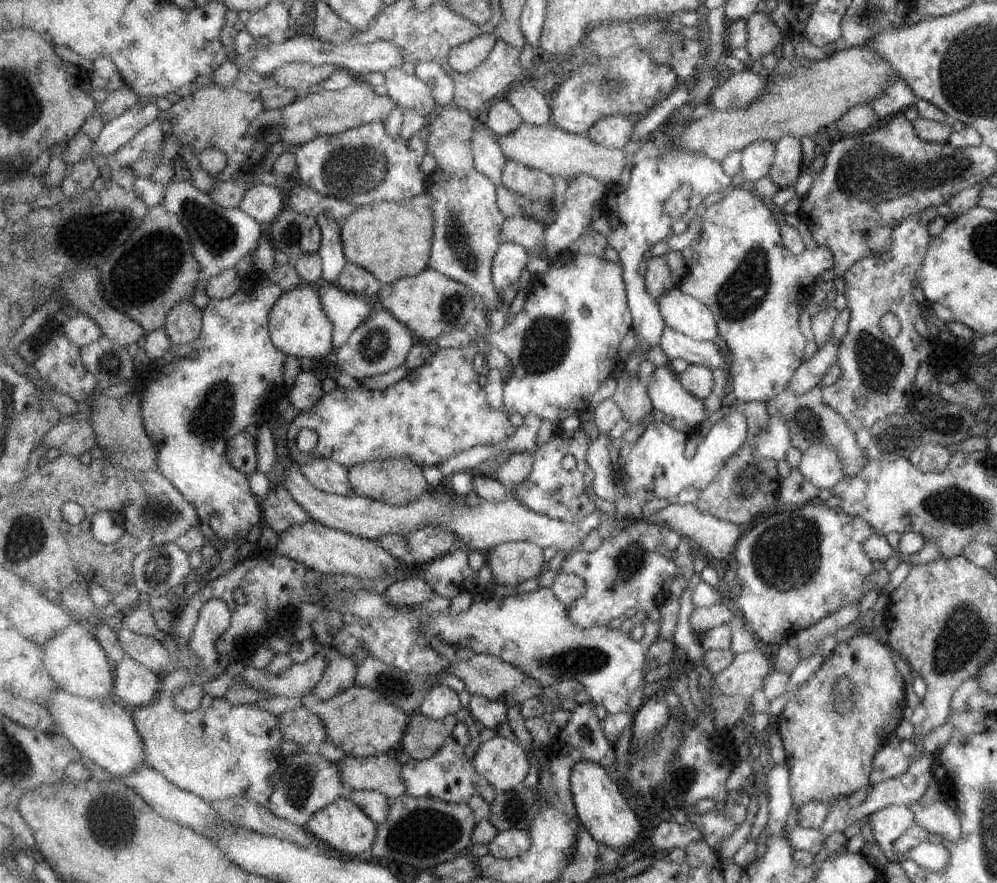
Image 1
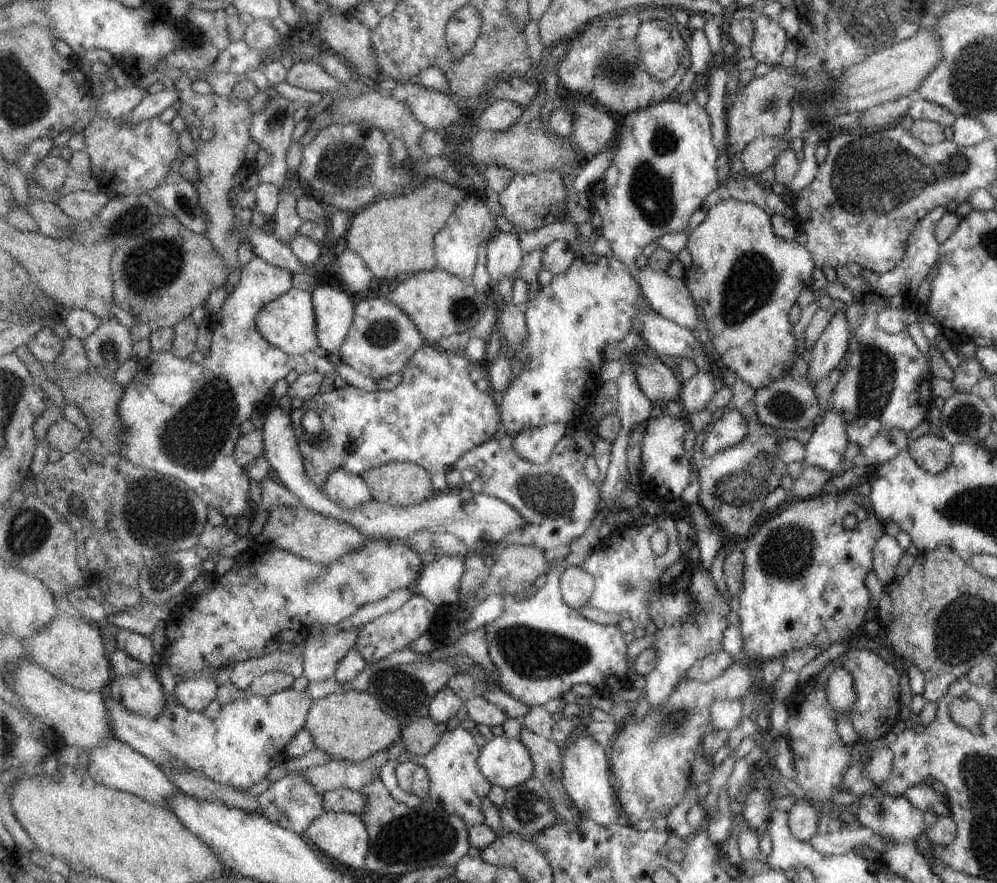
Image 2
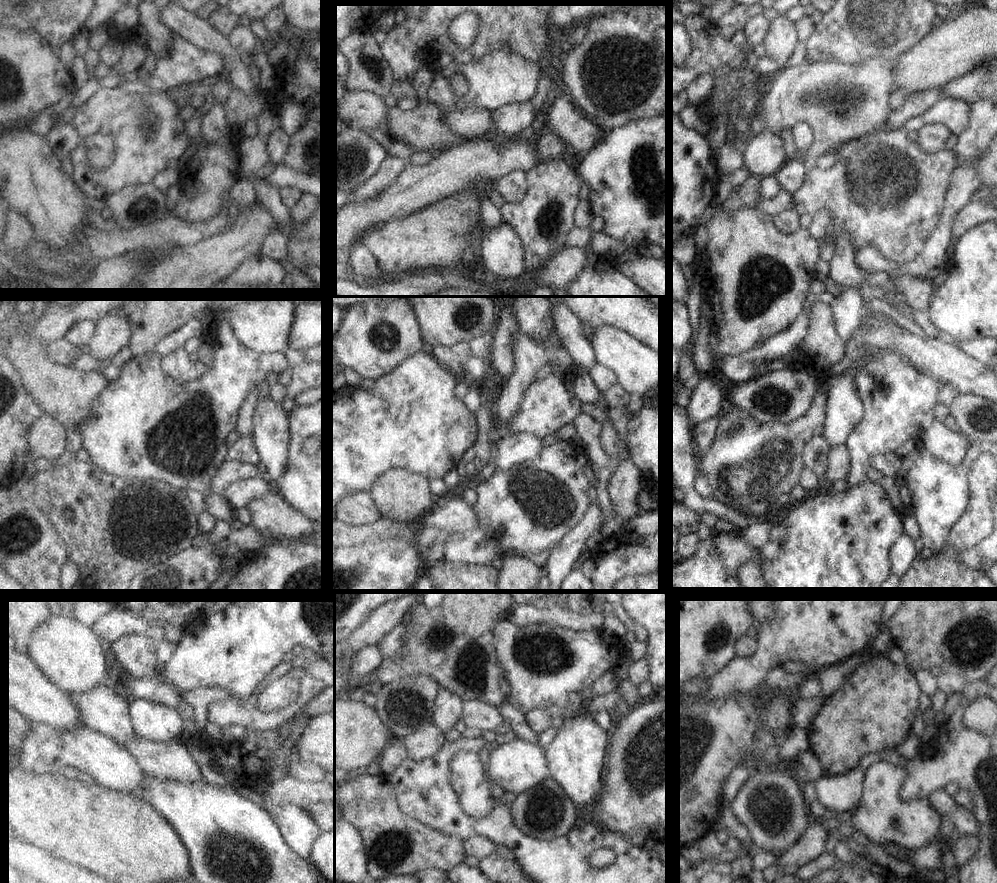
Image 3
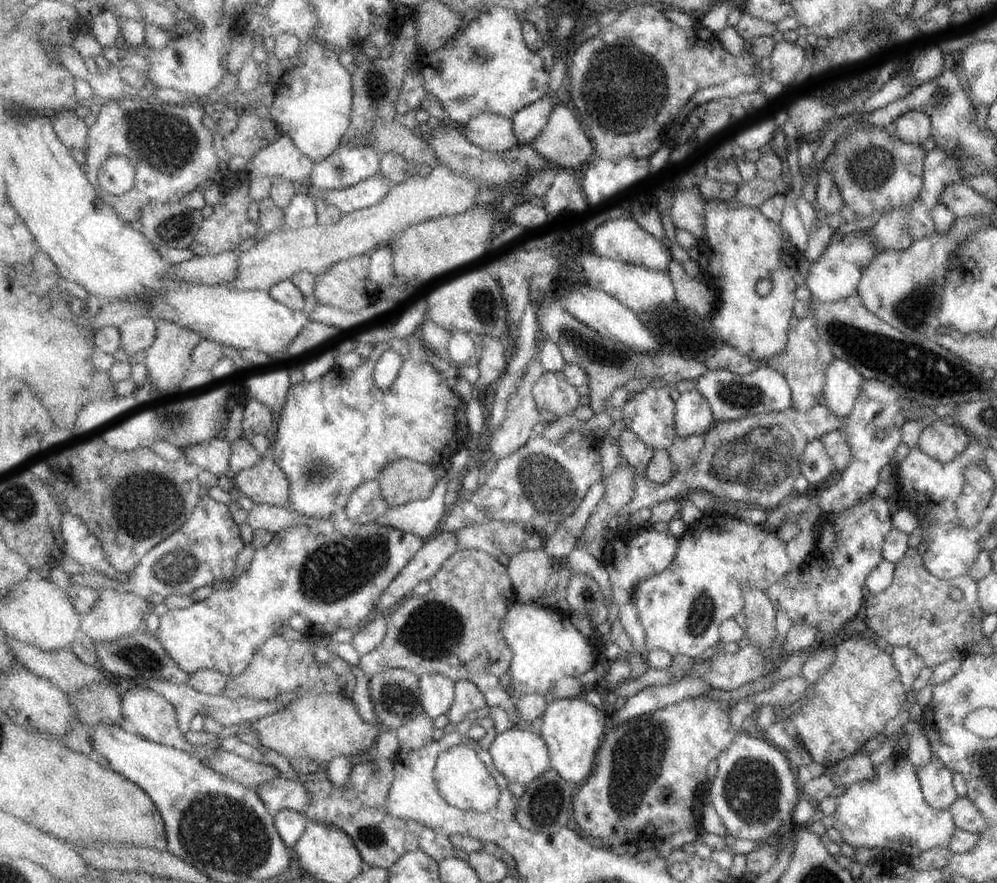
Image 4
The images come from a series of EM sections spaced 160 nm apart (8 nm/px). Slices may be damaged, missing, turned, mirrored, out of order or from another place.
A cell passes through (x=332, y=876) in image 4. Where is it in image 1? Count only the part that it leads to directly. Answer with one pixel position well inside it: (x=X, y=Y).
(x=347, y=828)

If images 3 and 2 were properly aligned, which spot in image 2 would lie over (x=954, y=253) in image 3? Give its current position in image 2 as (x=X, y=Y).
(x=946, y=253)

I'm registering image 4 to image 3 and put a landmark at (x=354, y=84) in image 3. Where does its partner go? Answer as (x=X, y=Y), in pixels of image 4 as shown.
(x=355, y=90)

